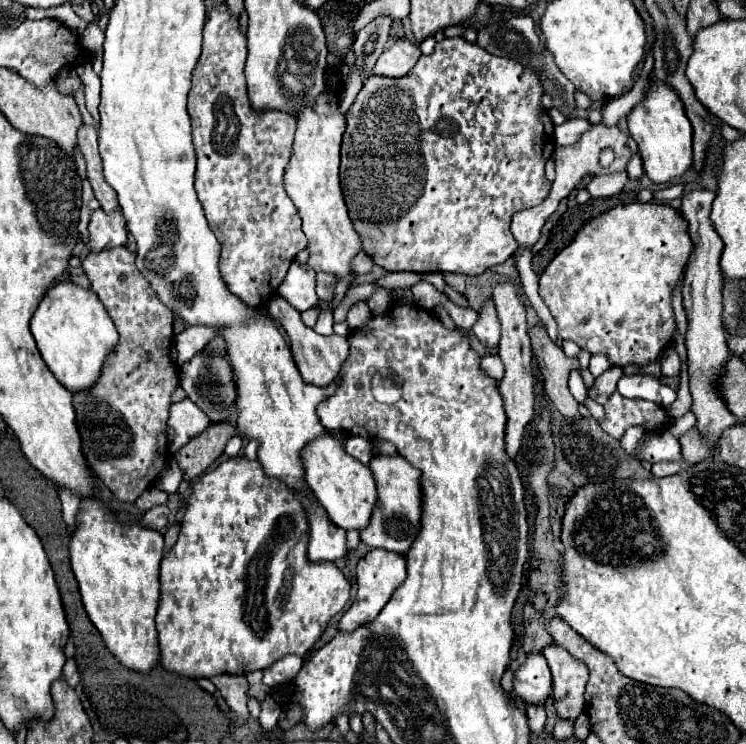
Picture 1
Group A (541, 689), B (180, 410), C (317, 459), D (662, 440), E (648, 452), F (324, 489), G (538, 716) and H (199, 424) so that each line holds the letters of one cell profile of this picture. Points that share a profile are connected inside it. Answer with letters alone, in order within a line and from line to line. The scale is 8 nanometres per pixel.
A
B H
C F
D E
G

